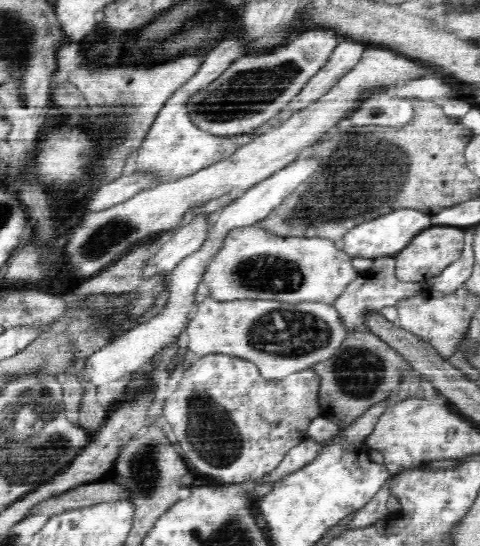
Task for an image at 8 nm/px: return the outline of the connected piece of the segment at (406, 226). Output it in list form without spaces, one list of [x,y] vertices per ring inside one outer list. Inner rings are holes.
[[[397,209],[390,211],[385,215],[360,223],[352,227],[345,235],[343,235],[344,252],[354,257],[369,257],[375,259],[381,256],[397,255],[402,249],[405,249],[411,239],[424,229],[432,226],[430,214],[417,209]]]

